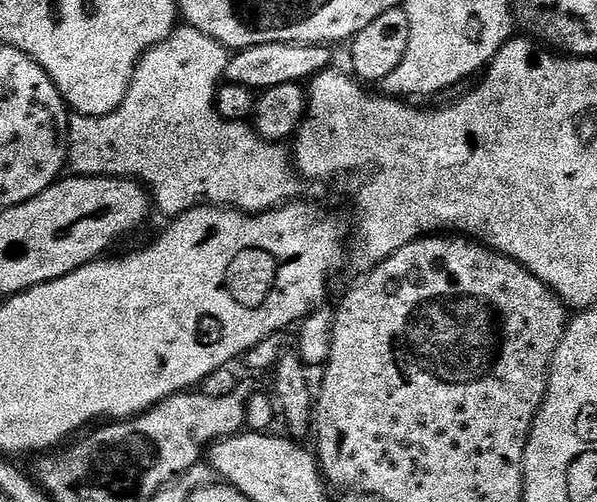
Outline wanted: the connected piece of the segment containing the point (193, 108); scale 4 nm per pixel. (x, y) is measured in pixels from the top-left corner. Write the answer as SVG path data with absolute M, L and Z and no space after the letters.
M179 24L174 35L164 43L149 49L134 69L132 83L128 87L128 95L124 95L124 103L116 111L112 111L103 117L80 117L71 116L70 119L70 148L68 150L68 169L71 174L80 177L128 177L131 181L141 183L148 190L152 205L166 216L166 219L173 219L190 209L196 209L199 205L216 205L227 209L239 209L242 213L267 213L270 209L277 209L295 200L294 192L298 189L299 174L292 160L291 154L286 153L281 144L273 141L265 141L256 130L249 124L240 121L225 121L220 114L214 110L214 97L218 93L218 87L223 80L226 68L230 62L231 54L219 41L196 31L188 24Z

